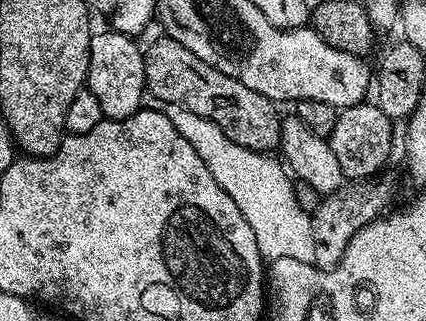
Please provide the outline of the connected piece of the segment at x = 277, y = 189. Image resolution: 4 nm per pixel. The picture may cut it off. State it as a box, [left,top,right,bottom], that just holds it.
[161,104,316,262]

